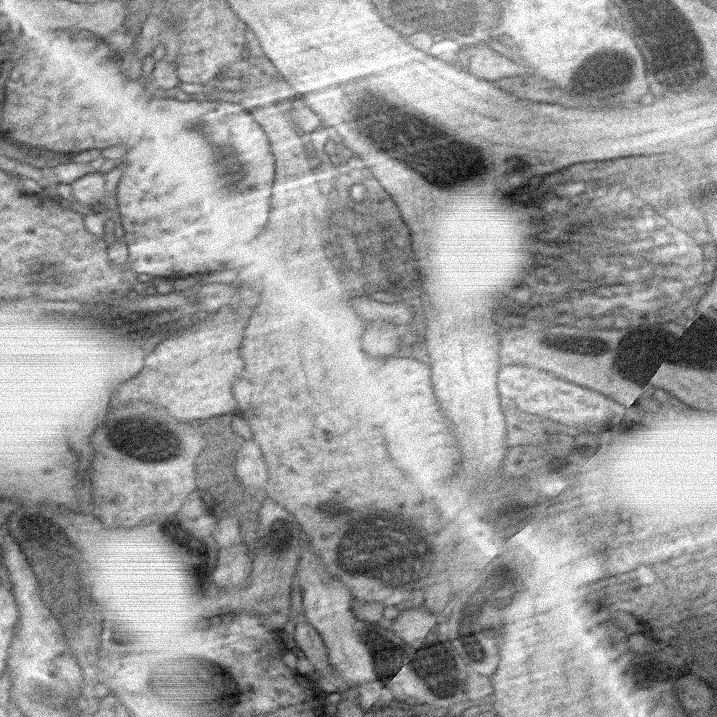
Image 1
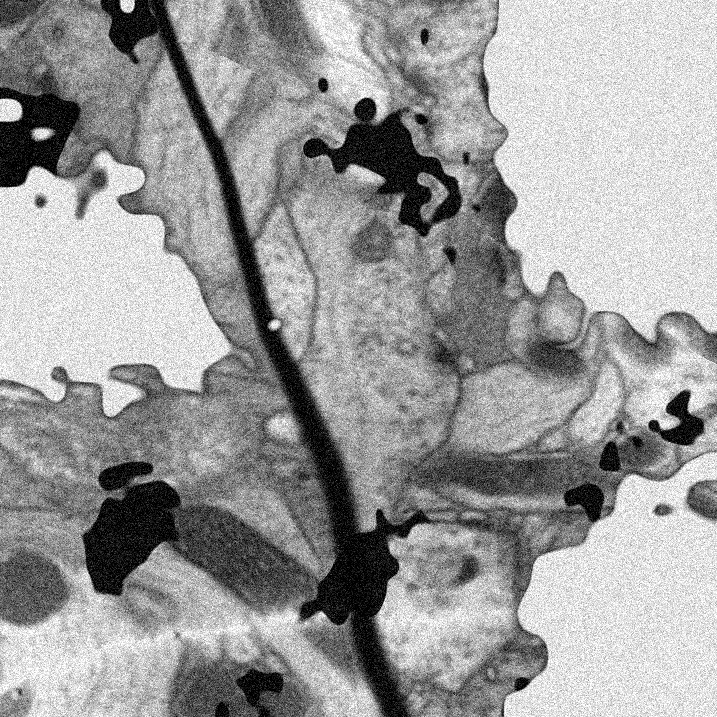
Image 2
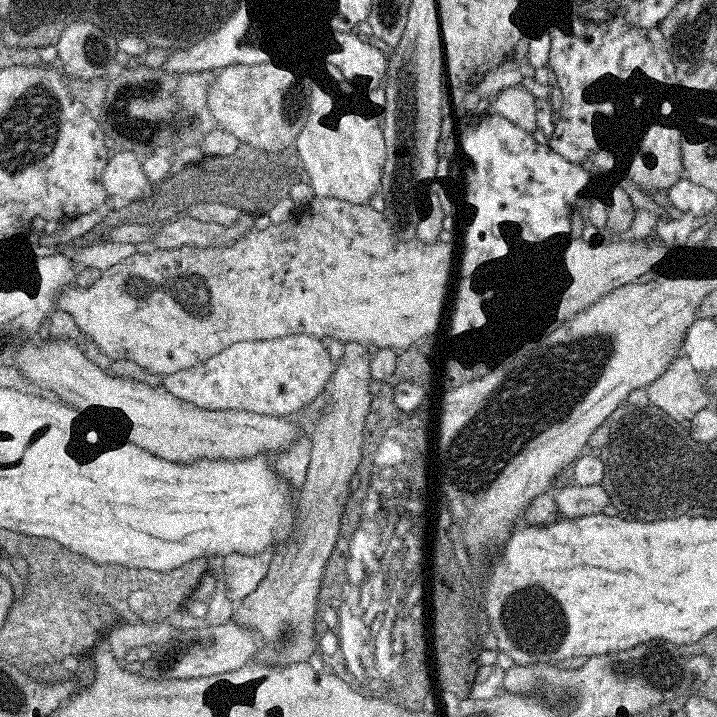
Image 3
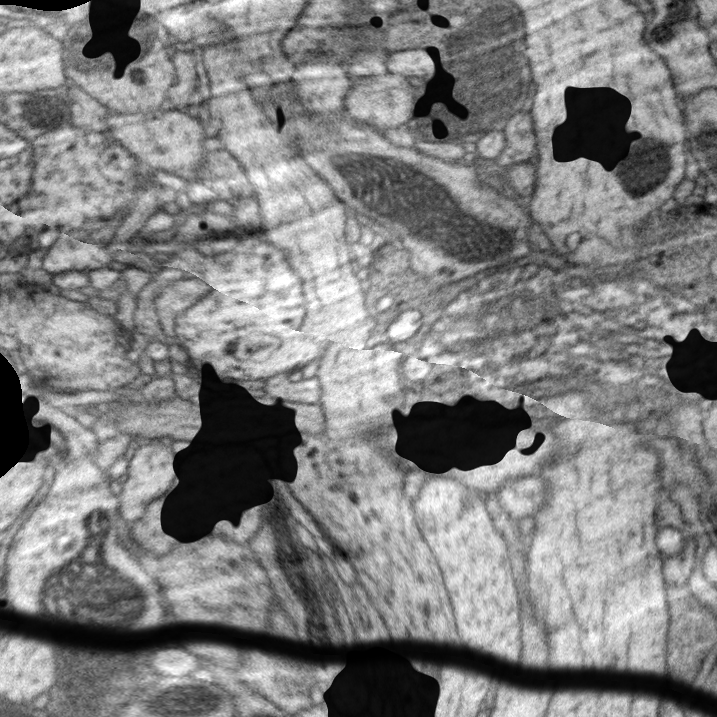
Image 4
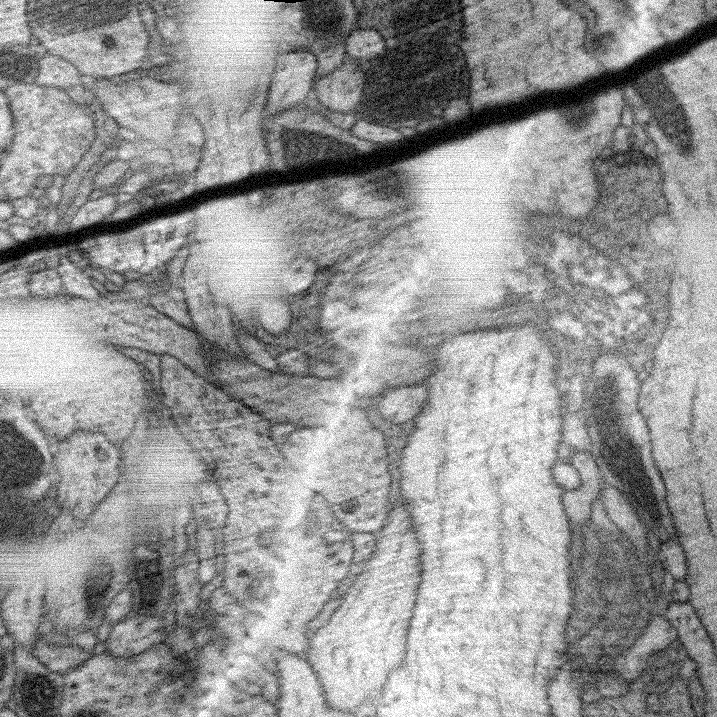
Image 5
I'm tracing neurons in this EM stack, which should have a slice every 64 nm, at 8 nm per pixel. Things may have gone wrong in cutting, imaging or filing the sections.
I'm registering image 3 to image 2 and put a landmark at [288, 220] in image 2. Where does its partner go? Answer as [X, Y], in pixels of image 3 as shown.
[179, 375]

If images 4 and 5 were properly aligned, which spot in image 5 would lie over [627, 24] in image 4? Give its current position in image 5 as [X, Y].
[568, 28]

